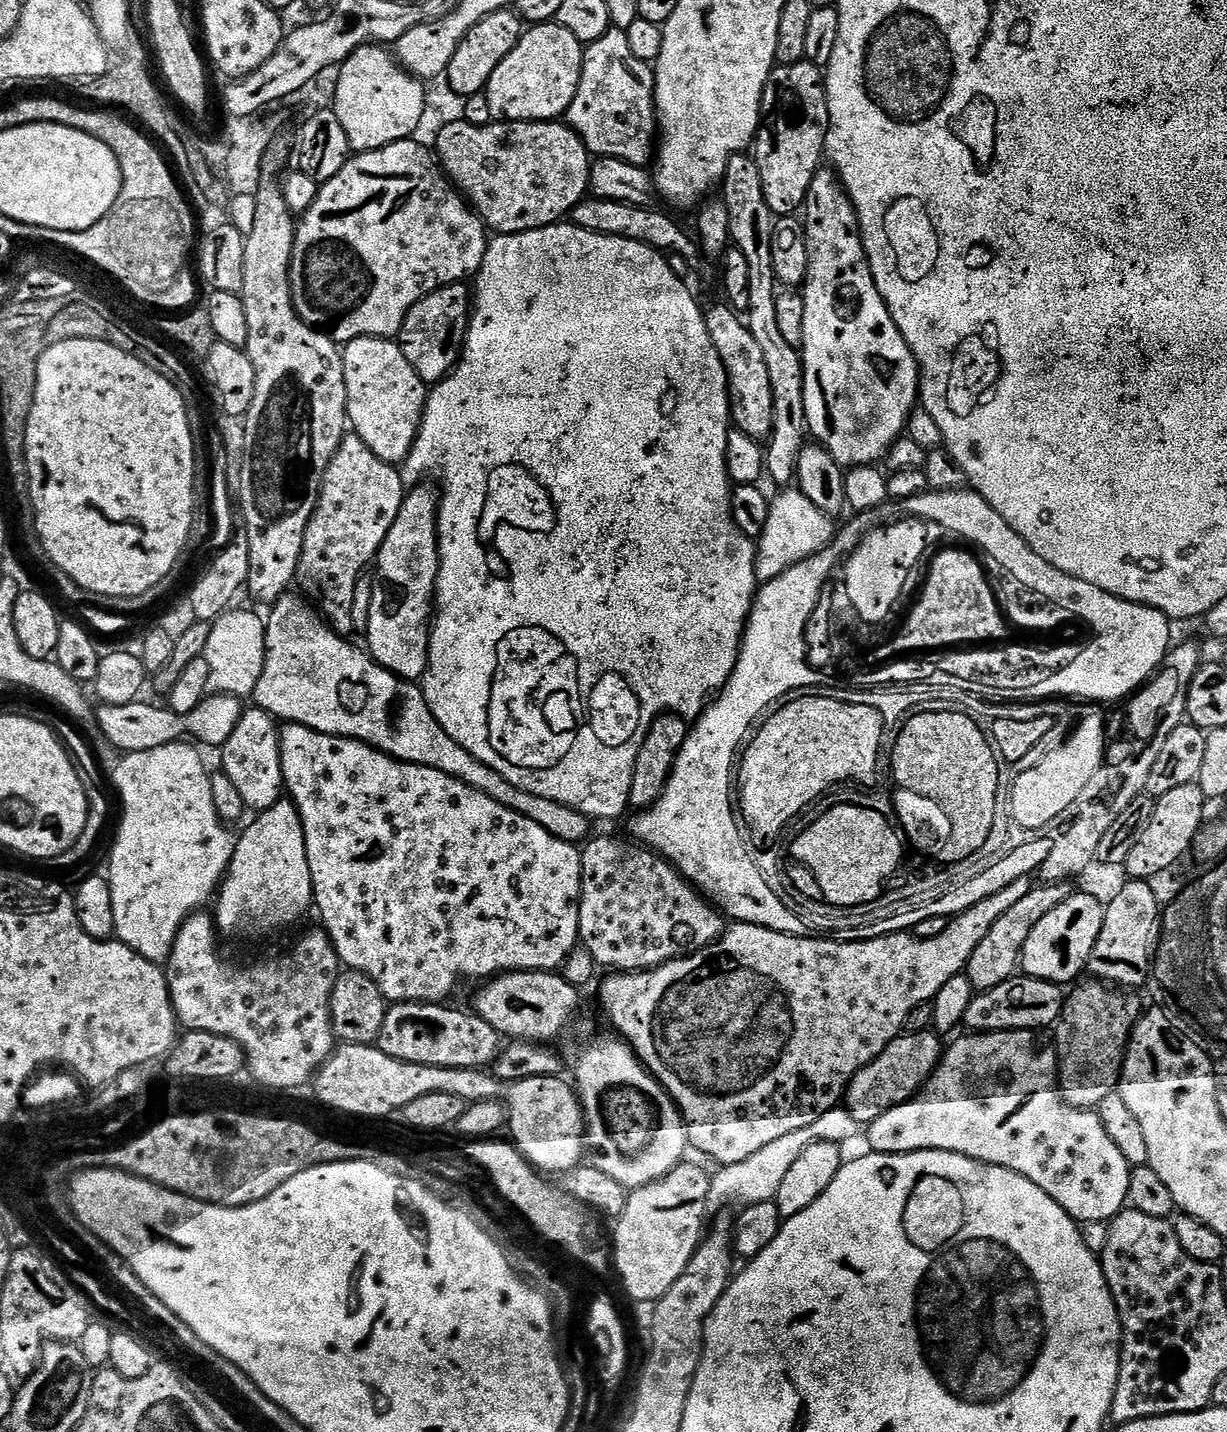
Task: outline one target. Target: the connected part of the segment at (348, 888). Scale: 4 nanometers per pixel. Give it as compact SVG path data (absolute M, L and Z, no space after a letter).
M285 723L280 728L282 774L287 795L302 818L306 838L306 858L310 862L312 899L320 911L323 931L327 932L341 965L360 971L371 978L385 1001L398 1004L438 1004L463 980L487 981L505 972L556 972L568 963L568 957L580 944L580 891L582 890L581 849L570 842L554 838L538 822L530 822L522 814L506 806L498 806L494 798L486 798L482 790L466 786L442 770L407 764L348 736L331 736L301 724Z

